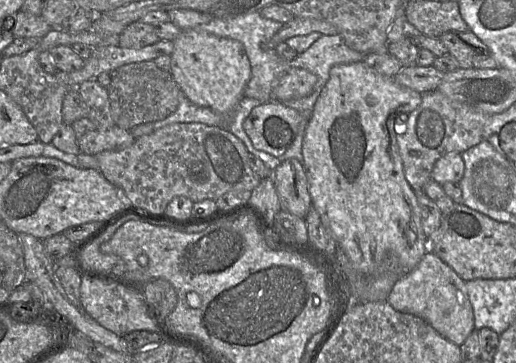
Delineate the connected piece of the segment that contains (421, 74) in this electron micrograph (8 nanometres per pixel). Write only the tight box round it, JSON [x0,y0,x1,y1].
[393,65,444,94]

